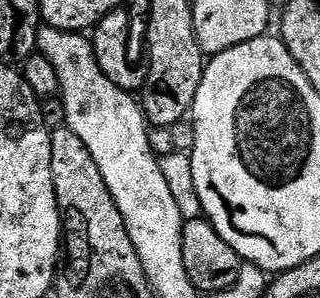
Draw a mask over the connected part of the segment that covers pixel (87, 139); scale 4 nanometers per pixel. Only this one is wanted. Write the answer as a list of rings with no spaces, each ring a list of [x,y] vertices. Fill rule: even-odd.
[[[41,27],[38,31],[37,49],[40,56],[45,57],[55,67],[57,78],[61,84],[59,97],[65,100],[64,124],[91,151],[91,159],[99,167],[103,179],[113,196],[113,202],[119,207],[119,211],[125,220],[127,231],[131,235],[131,243],[143,263],[143,271],[148,280],[155,277],[155,281],[165,279],[165,273],[171,269],[175,273],[175,257],[183,257],[183,245],[175,245],[175,225],[183,216],[183,209],[179,202],[178,194],[171,191],[171,187],[160,170],[159,157],[153,153],[148,142],[150,126],[141,111],[138,98],[132,92],[120,89],[115,82],[109,78],[110,74],[102,69],[97,57],[93,54],[93,46],[88,36],[81,33],[68,33],[62,29],[51,29]]]

